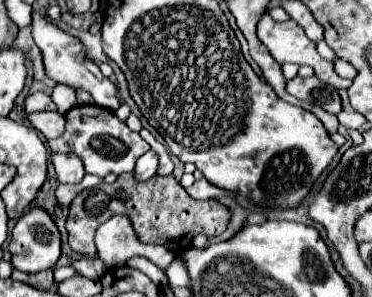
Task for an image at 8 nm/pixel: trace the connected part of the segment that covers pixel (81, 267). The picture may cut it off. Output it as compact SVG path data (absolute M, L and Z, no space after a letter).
M82 257L82 259L74 261L72 267L82 277L88 277L88 279L94 279L94 281L100 281L100 277L104 275L104 271L108 271L108 267L104 265L104 261L100 261L98 257Z

